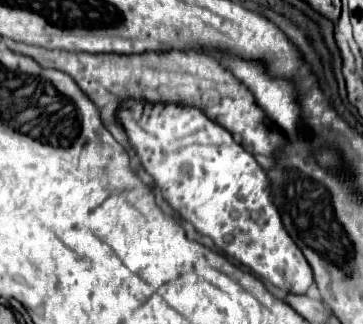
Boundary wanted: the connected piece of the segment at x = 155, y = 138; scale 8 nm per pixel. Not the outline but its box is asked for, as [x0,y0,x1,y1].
[121,102,313,294]

